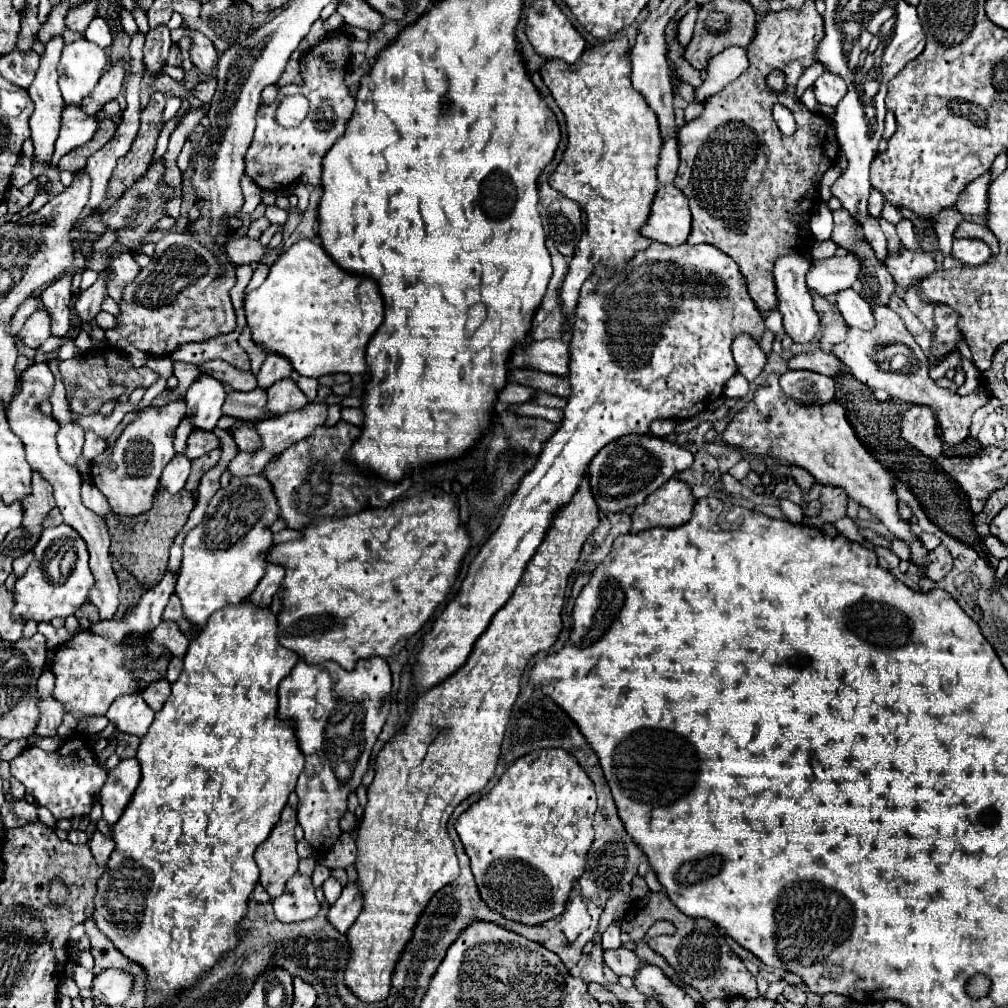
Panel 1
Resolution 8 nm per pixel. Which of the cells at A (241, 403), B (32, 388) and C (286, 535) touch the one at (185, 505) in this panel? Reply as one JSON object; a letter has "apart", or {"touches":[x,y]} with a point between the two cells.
{"A":"apart","B":{"touches":[109,539]},"C":"apart"}

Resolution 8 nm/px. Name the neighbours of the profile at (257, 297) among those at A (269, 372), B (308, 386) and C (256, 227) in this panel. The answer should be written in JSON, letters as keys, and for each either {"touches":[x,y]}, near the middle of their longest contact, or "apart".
{"A":{"touches":[284,357]},"B":{"touches":[309,376]},"C":"apart"}

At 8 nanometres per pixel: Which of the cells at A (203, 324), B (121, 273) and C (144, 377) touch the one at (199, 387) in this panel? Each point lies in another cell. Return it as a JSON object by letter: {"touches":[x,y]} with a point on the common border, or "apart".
{"A":"apart","B":"apart","C":"apart"}

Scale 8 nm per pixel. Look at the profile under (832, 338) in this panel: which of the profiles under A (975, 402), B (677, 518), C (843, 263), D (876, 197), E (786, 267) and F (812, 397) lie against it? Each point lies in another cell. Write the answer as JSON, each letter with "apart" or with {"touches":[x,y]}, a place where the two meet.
{"A":{"touches":[842,341]},"B":"apart","C":{"touches":[817,294]},"D":"apart","E":{"touches":[816,312]},"F":"apart"}

